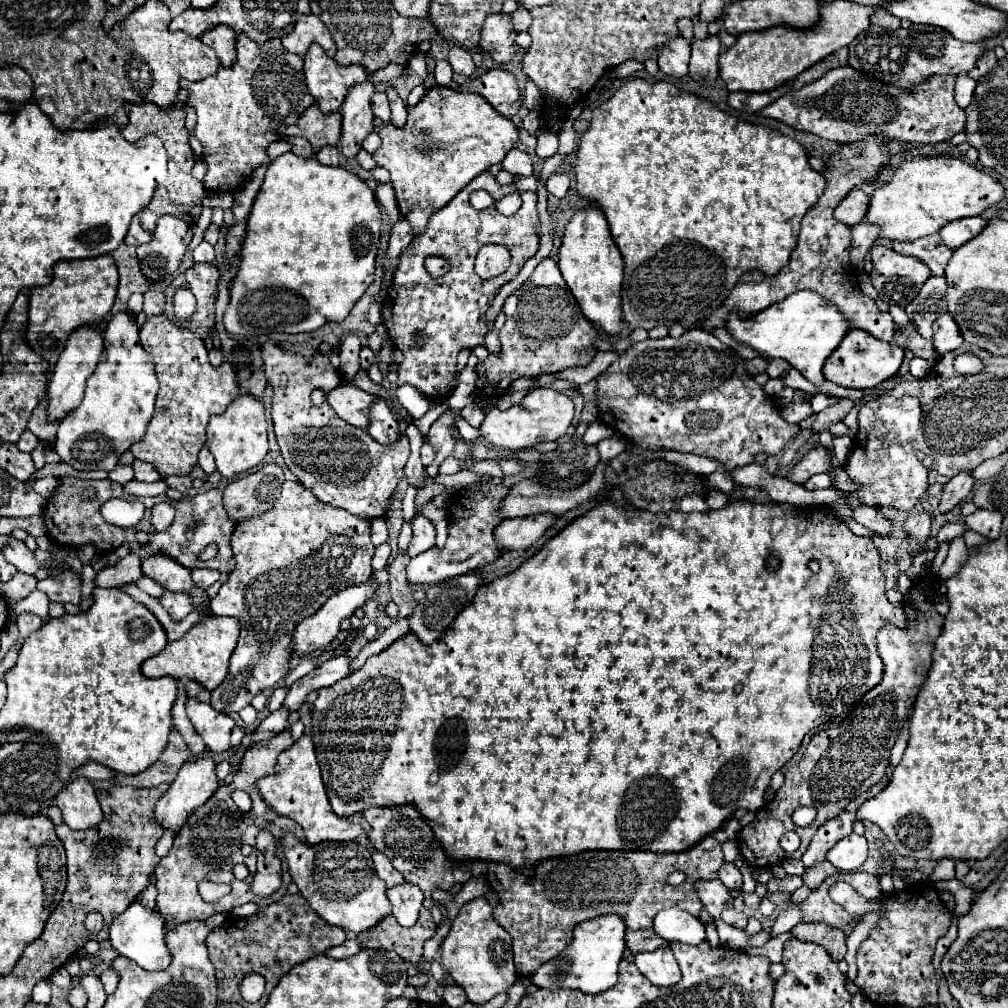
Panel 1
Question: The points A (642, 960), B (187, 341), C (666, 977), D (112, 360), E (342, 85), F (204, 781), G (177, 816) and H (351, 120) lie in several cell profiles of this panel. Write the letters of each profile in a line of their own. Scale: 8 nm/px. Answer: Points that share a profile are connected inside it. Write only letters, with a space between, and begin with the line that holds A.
A C
B
D
E
F G
H

